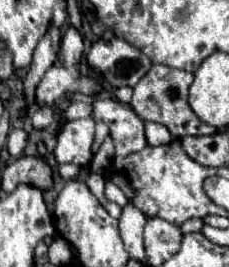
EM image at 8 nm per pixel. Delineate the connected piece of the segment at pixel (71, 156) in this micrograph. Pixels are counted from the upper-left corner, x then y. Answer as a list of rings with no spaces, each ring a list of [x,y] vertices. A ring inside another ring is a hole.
[[[91,116],[67,122],[61,134],[57,136],[57,148],[55,148],[57,162],[59,164],[73,162],[79,166],[91,164],[93,140],[95,140],[95,120]]]

